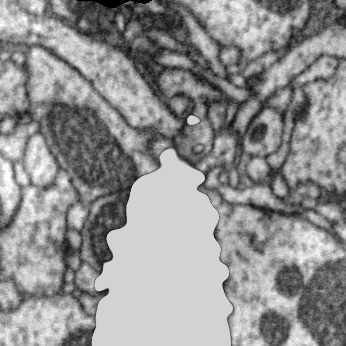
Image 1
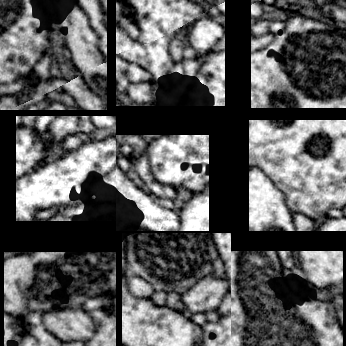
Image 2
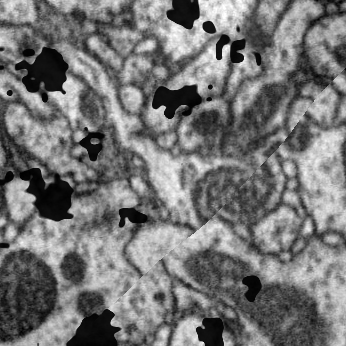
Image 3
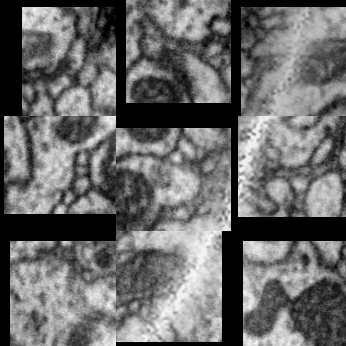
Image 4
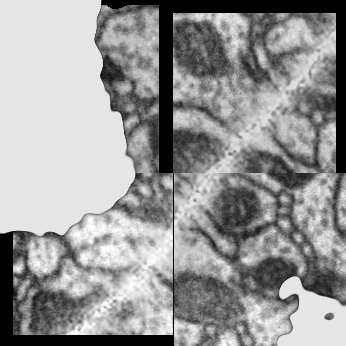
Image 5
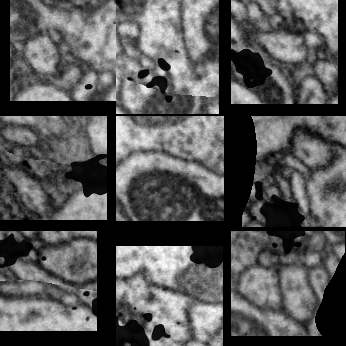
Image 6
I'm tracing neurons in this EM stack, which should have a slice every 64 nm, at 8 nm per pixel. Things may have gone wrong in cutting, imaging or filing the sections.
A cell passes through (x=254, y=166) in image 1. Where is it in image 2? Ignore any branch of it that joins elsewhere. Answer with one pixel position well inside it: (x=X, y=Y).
(x=141, y=94)

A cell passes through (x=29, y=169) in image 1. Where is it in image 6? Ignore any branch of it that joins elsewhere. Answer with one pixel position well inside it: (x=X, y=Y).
(x=259, y=286)

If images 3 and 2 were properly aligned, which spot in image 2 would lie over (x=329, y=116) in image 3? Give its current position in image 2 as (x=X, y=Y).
(x=79, y=330)

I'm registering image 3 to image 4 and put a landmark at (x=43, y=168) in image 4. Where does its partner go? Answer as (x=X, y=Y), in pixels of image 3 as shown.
(x=325, y=181)

